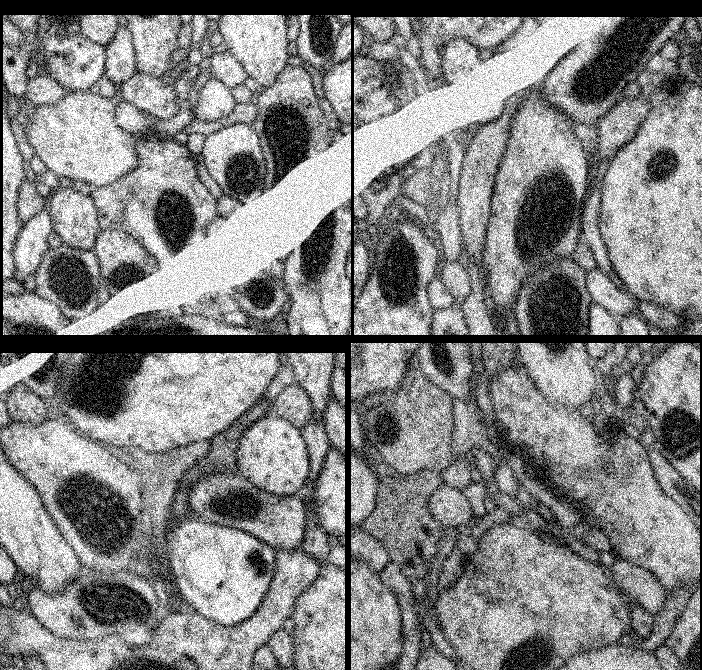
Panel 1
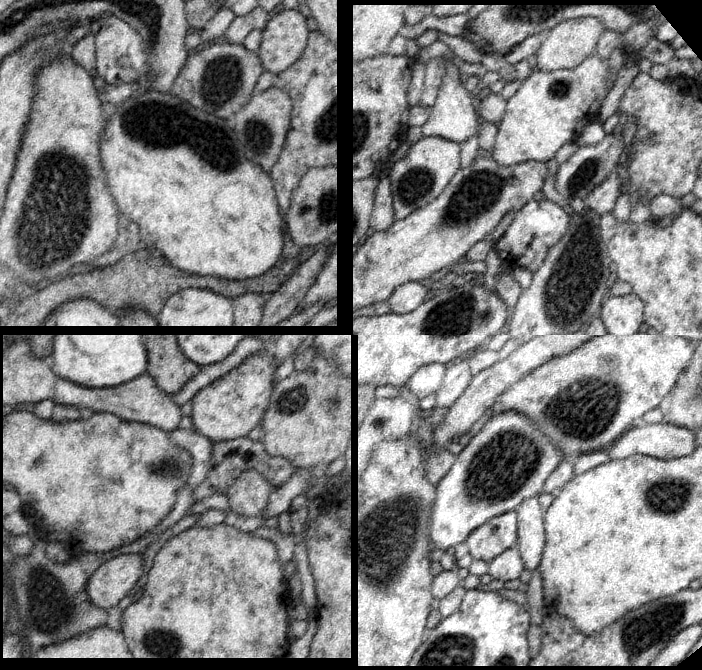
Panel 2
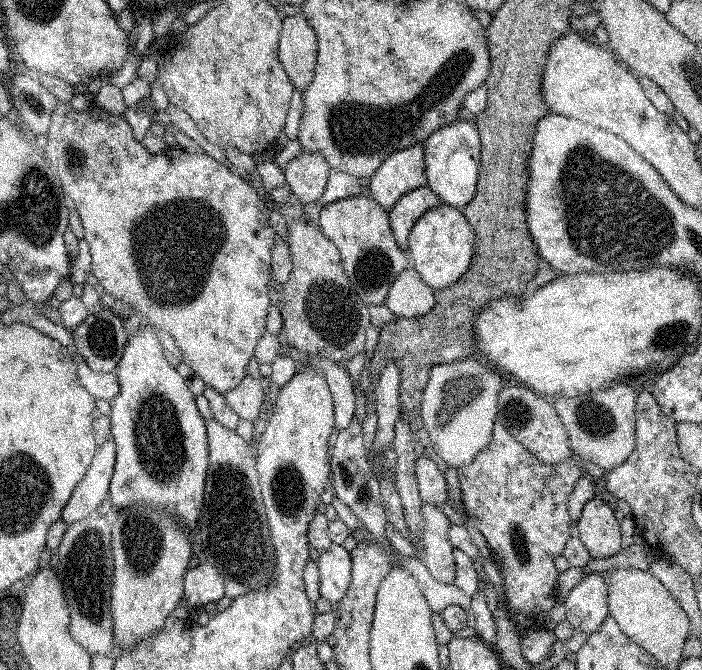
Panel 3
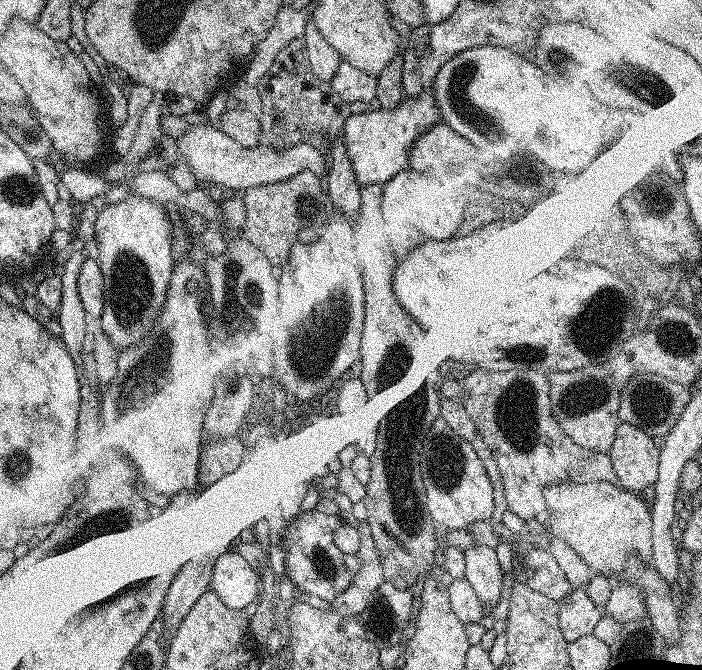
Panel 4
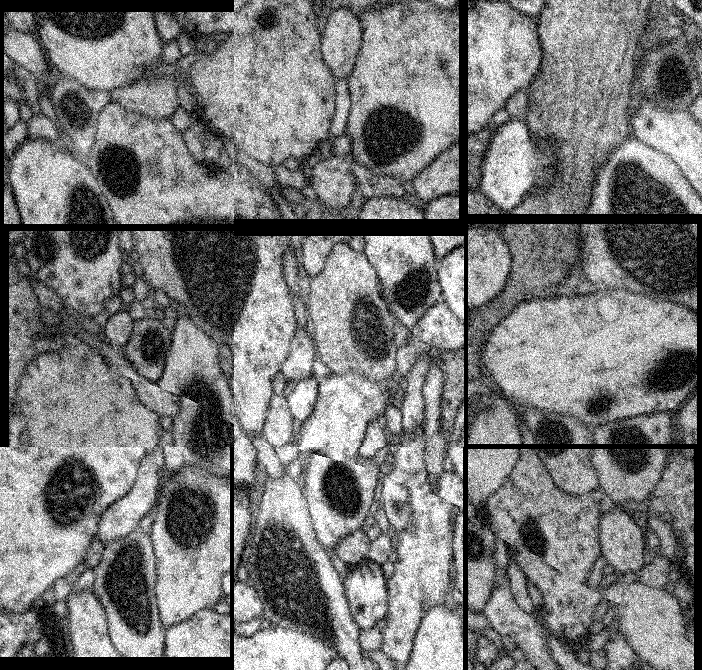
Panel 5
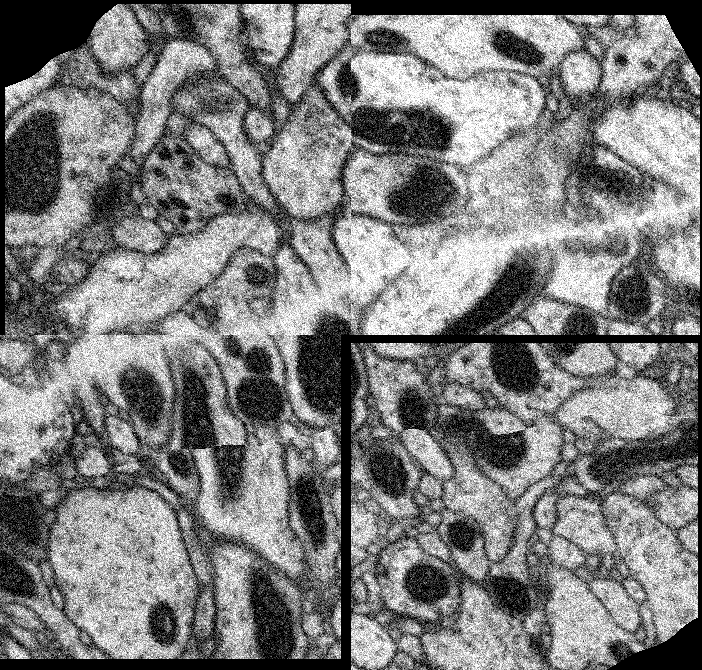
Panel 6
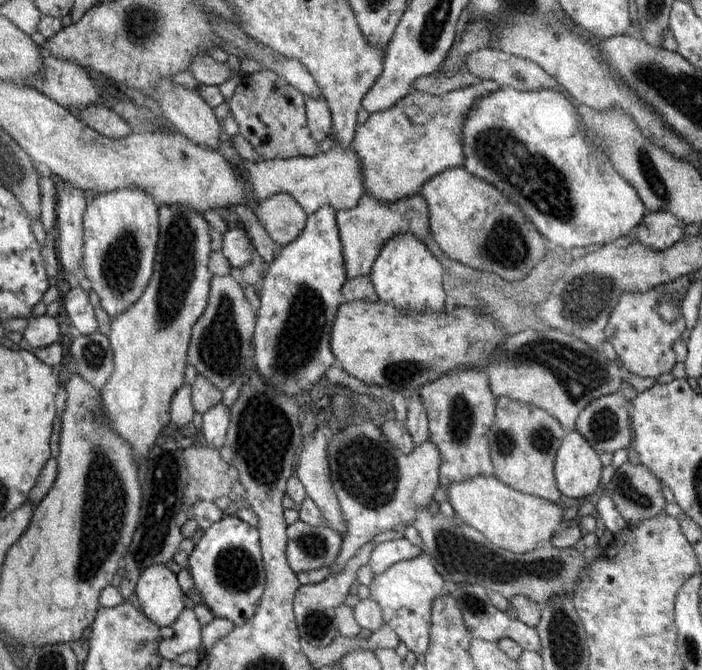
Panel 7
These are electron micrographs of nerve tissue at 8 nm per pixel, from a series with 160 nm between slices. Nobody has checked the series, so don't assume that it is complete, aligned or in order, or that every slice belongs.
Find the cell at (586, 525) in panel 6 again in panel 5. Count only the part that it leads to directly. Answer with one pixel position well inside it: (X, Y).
(505, 615)

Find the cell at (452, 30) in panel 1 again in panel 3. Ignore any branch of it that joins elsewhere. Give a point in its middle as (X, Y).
(215, 666)

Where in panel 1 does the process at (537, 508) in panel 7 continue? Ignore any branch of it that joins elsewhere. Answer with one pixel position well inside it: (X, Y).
(78, 137)

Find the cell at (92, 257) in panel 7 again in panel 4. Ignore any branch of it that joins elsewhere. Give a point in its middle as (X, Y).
(134, 235)

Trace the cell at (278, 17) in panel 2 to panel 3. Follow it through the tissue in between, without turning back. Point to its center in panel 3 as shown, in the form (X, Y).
(598, 529)

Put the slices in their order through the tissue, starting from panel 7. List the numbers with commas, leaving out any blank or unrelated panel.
7, 6, 4, 1, 2, 5, 3

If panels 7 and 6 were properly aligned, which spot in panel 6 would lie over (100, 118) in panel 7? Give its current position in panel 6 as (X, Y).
(30, 273)

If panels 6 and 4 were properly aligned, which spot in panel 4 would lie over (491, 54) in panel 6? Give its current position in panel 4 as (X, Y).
(642, 95)

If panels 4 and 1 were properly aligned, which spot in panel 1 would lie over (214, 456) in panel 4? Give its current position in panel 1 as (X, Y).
(480, 176)

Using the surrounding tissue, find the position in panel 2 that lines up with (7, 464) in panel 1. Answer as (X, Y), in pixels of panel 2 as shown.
(46, 108)

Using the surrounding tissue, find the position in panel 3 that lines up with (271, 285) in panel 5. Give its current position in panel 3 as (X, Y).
(237, 263)

